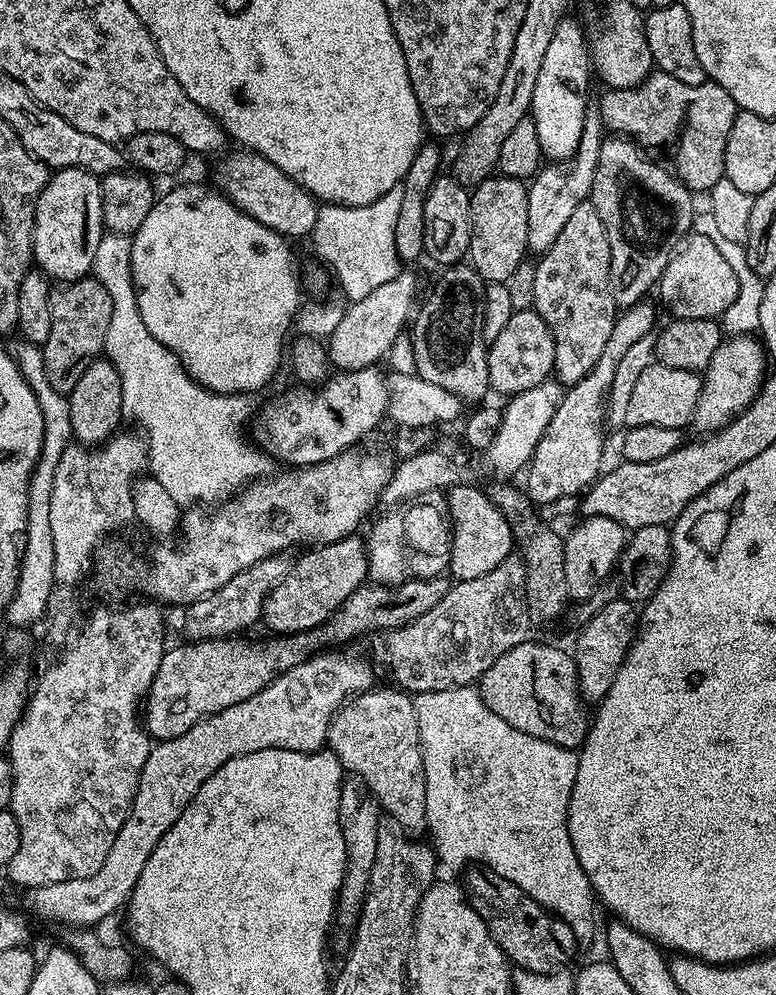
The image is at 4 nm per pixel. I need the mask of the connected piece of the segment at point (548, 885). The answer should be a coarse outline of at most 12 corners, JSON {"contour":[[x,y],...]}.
{"contour":[[479,687],[415,693],[427,831],[448,868],[514,882],[577,945],[579,755]]}

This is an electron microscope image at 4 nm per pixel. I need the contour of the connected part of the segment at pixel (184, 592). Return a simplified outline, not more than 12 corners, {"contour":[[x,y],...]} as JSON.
{"contour":[[349,450],[183,513],[184,548],[94,557],[108,596],[187,606],[287,548],[333,544],[392,466]]}

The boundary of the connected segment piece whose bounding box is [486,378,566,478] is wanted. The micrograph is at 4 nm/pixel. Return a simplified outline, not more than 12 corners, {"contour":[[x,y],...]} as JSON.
{"contour":[[549,378],[504,404],[486,451],[496,478],[527,469],[565,385]]}

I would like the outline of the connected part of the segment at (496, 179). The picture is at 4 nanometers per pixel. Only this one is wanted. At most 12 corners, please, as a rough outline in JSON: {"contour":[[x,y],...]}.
{"contour":[[528,184],[470,192],[470,267],[488,284],[525,263]]}

